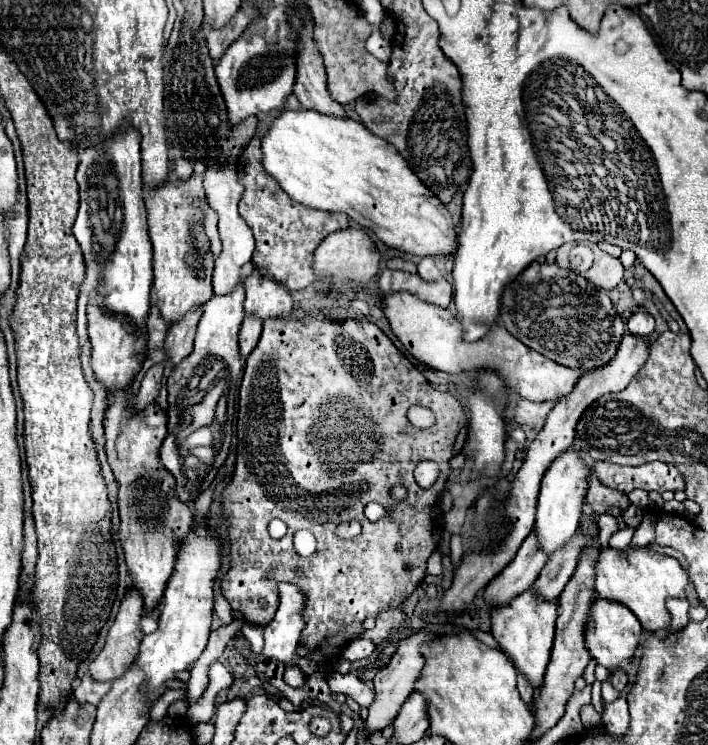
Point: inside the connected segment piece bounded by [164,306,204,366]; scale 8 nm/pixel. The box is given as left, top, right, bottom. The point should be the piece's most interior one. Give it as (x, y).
(178, 343)

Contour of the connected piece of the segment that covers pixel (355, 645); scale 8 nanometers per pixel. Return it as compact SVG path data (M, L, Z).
M360 638L360 640L352 640L346 648L344 648L344 652L342 652L342 656L344 658L348 658L350 662L354 662L354 660L362 660L362 658L366 658L366 656L370 656L372 654L372 640L370 638Z

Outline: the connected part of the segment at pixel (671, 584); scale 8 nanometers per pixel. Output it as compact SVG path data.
M602 548L596 562L596 592L602 598L622 602L628 606L640 624L656 632L660 628L666 628L670 624L670 614L666 610L666 598L684 598L688 586L688 576L682 570L680 562L672 556L664 556L658 552L652 552L648 548L636 548L636 550L614 550L614 548Z

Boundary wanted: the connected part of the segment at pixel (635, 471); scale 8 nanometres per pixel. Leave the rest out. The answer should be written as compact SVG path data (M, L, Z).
M596 462L592 470L596 472L596 476L604 486L616 488L624 494L636 488L642 488L646 492L656 490L662 494L664 490L676 492L676 490L684 490L686 486L684 476L678 472L678 468L664 462L648 462L636 468L620 466L612 462Z

